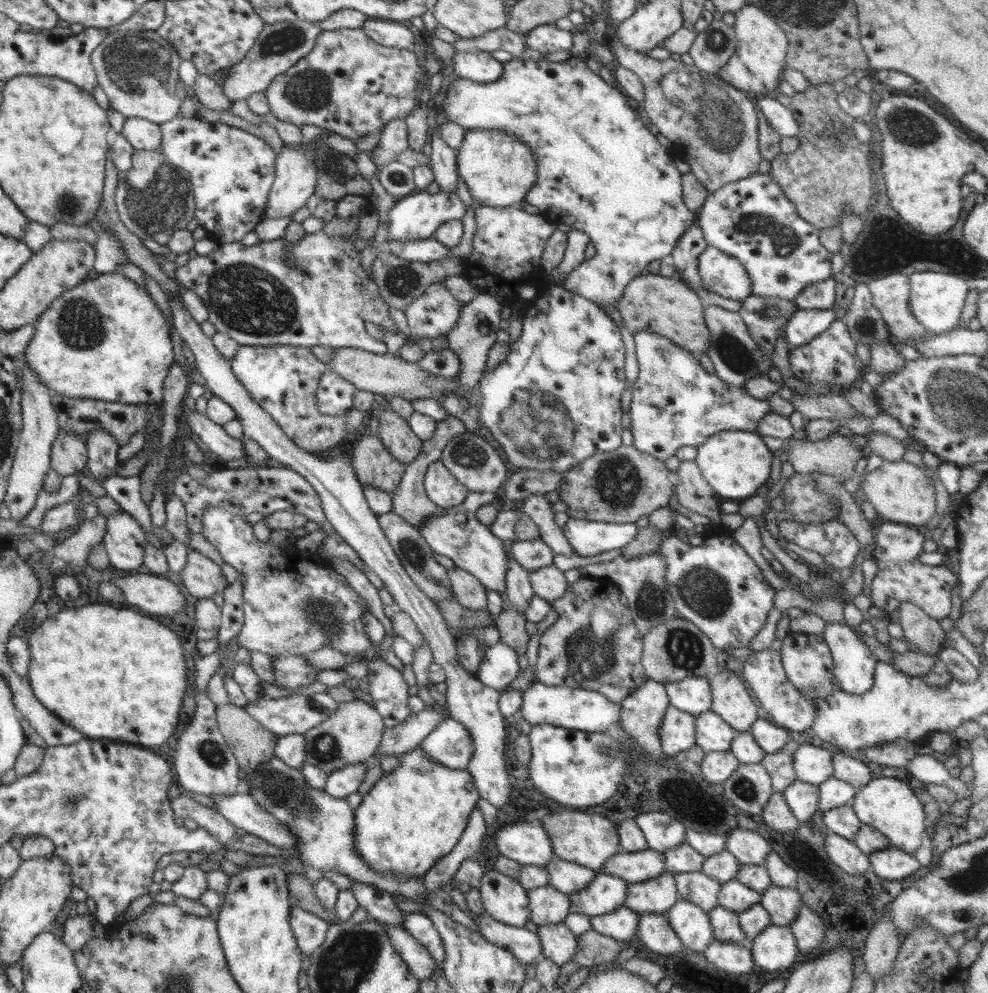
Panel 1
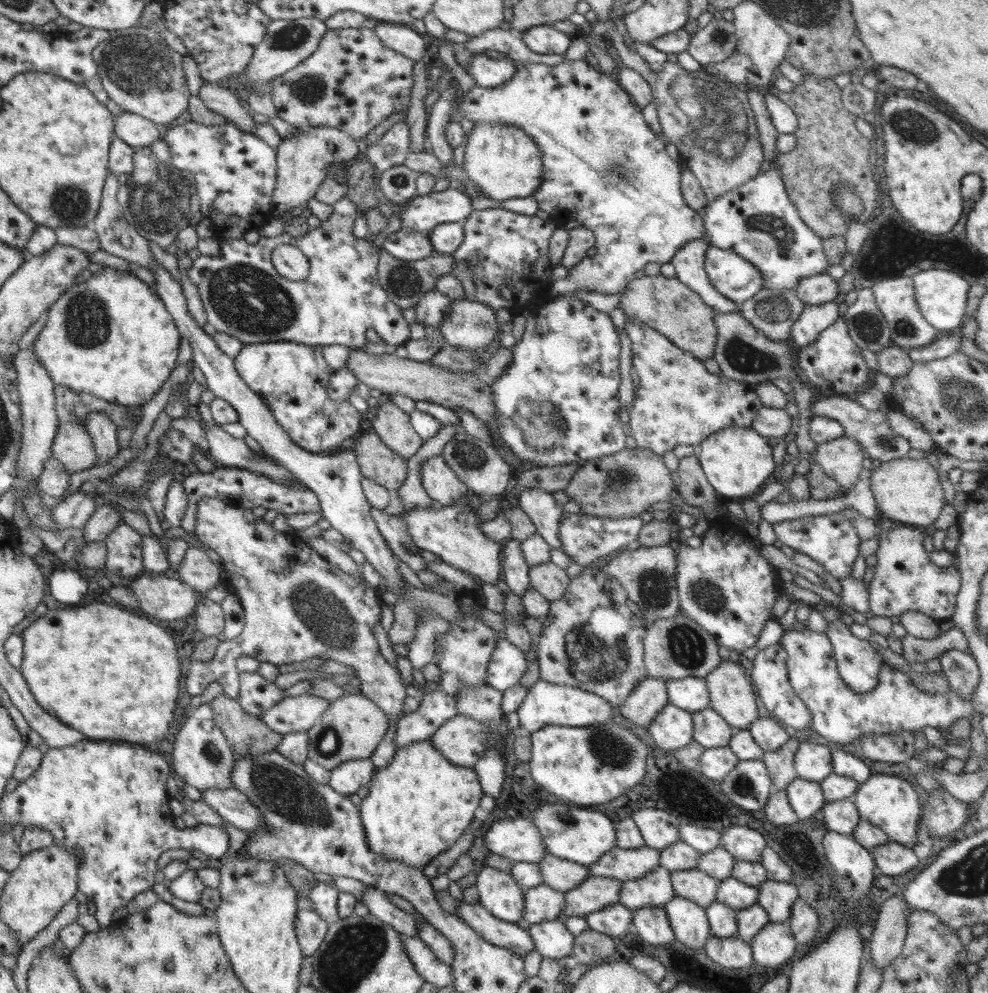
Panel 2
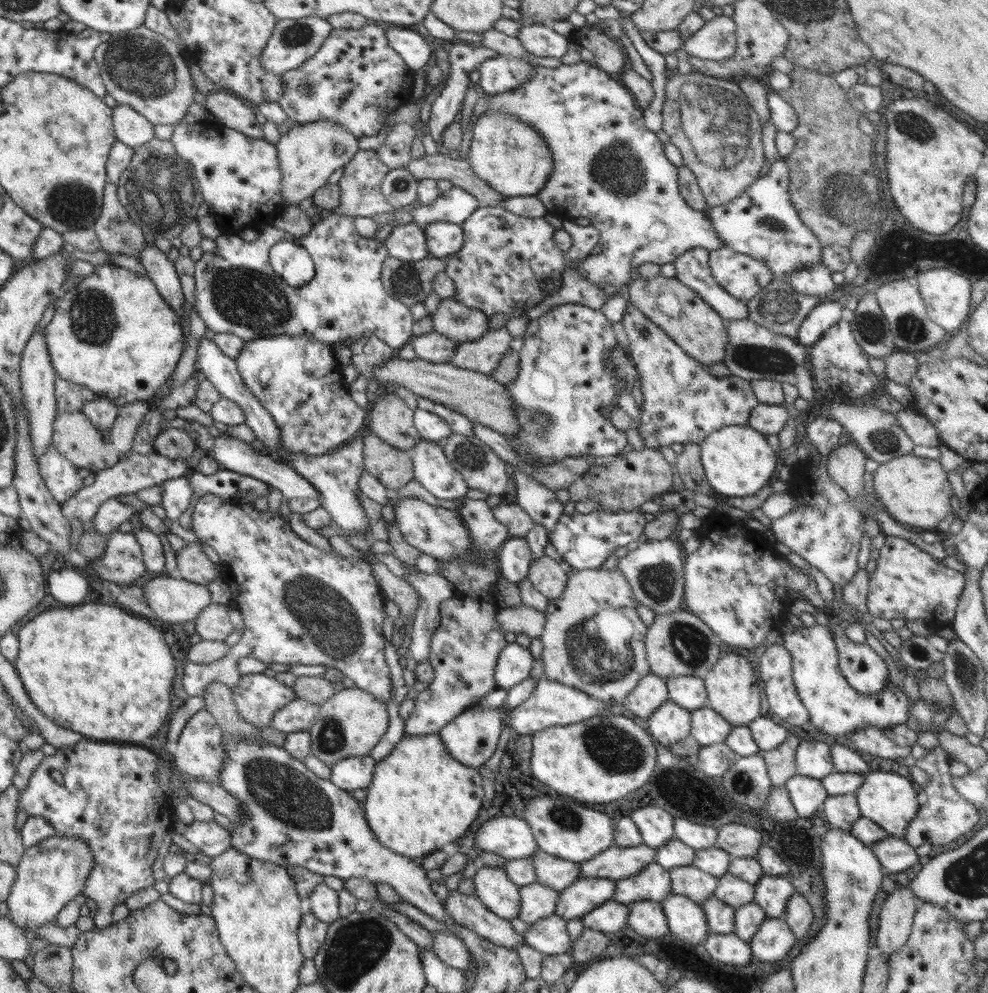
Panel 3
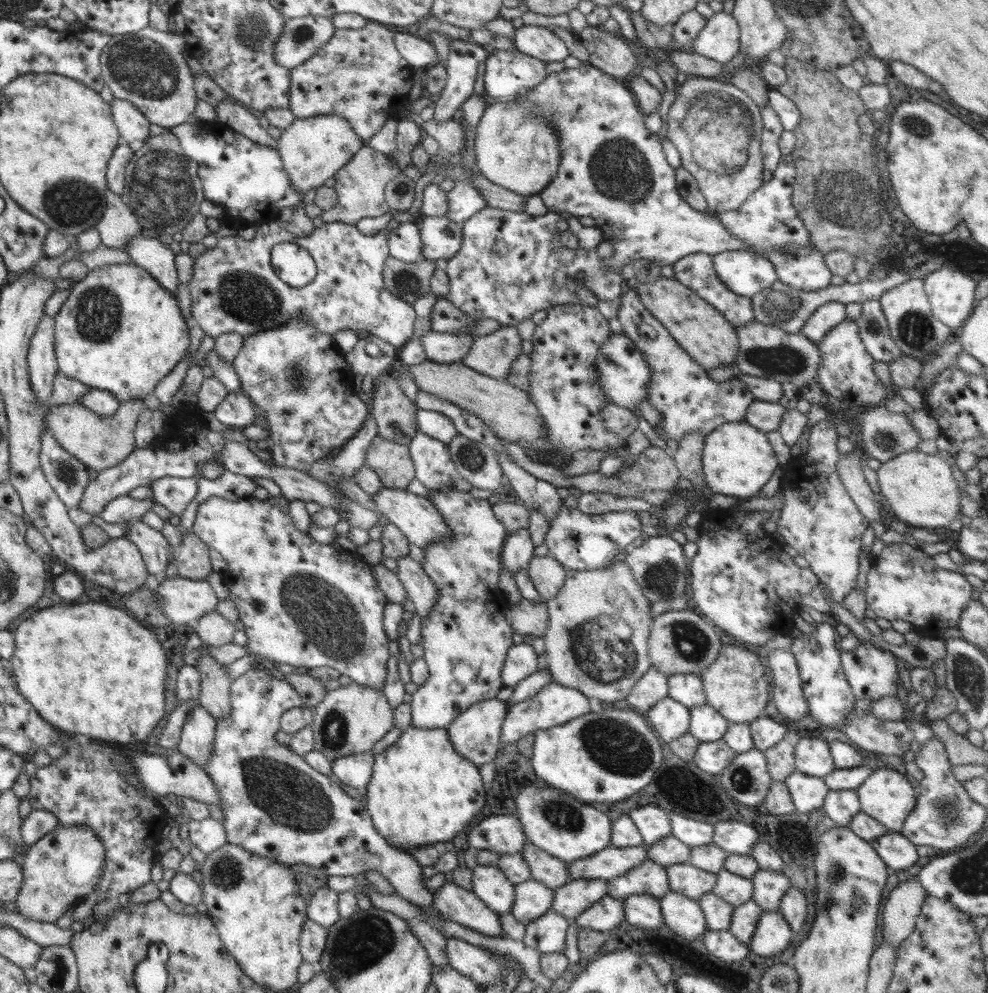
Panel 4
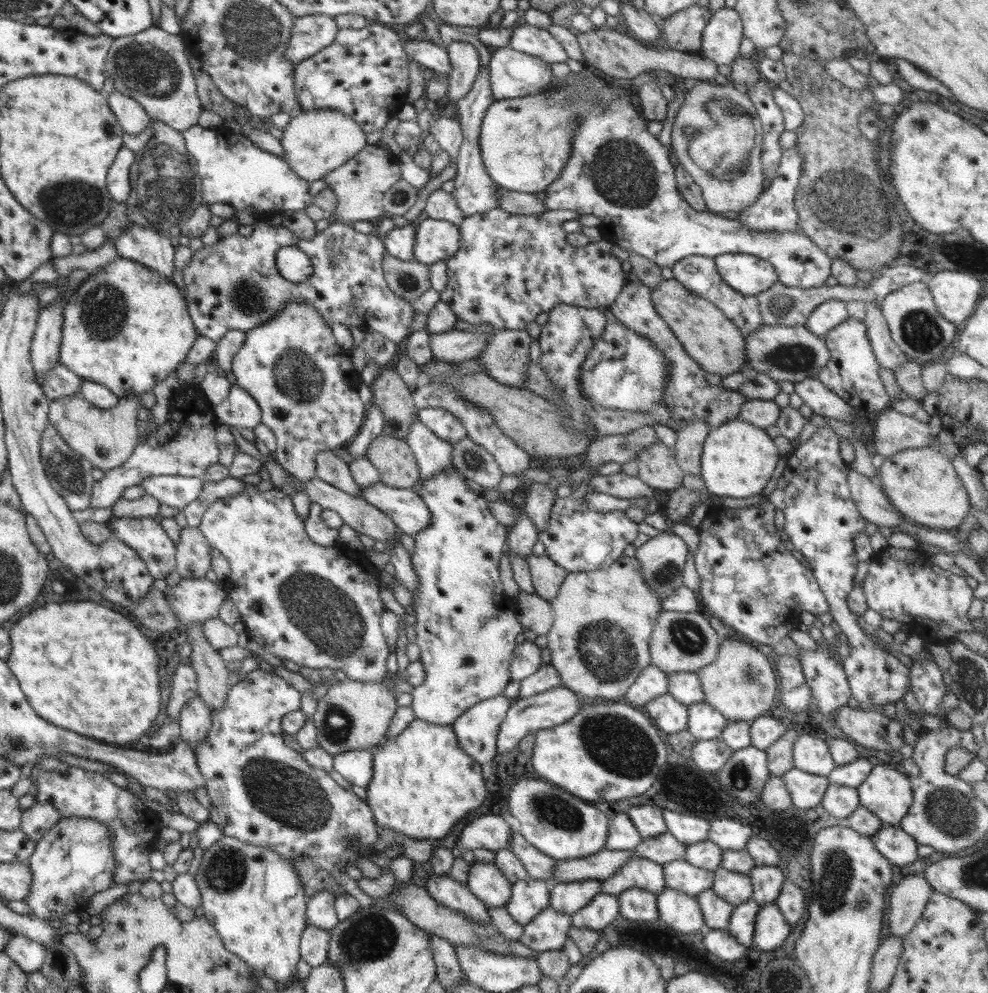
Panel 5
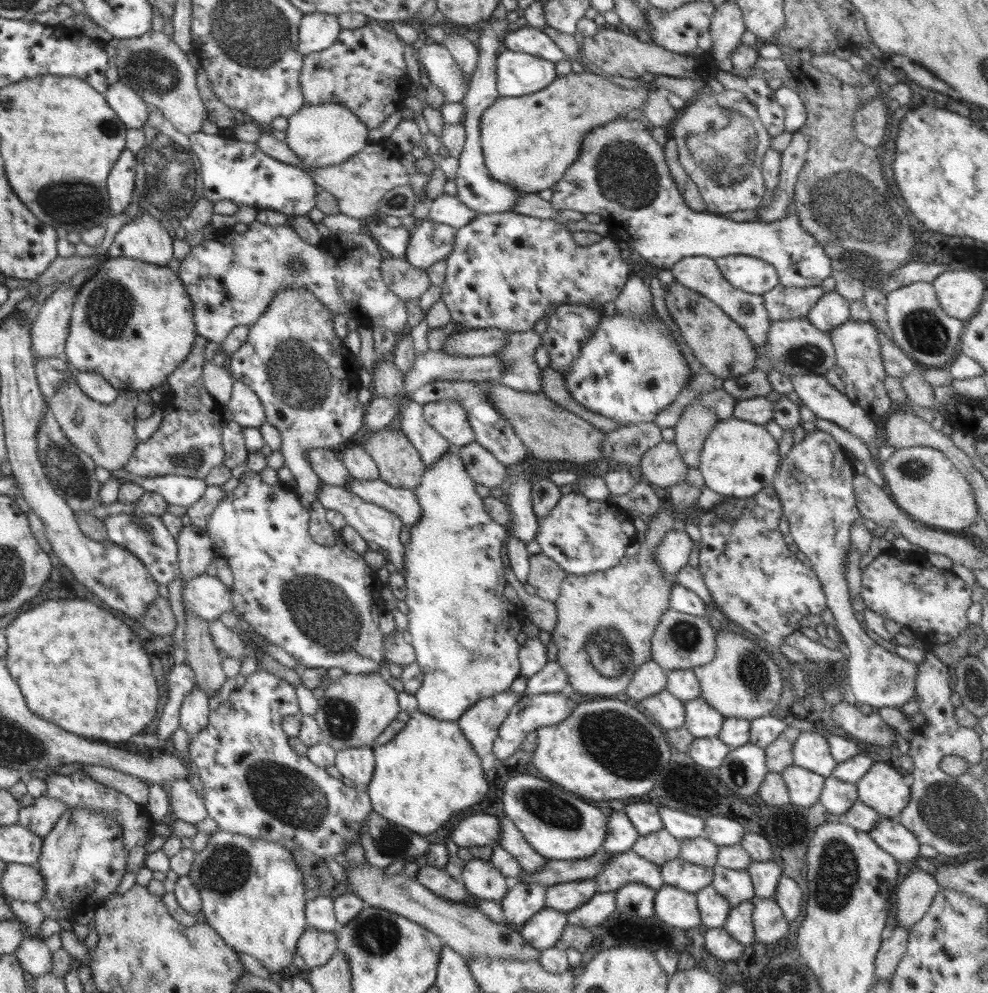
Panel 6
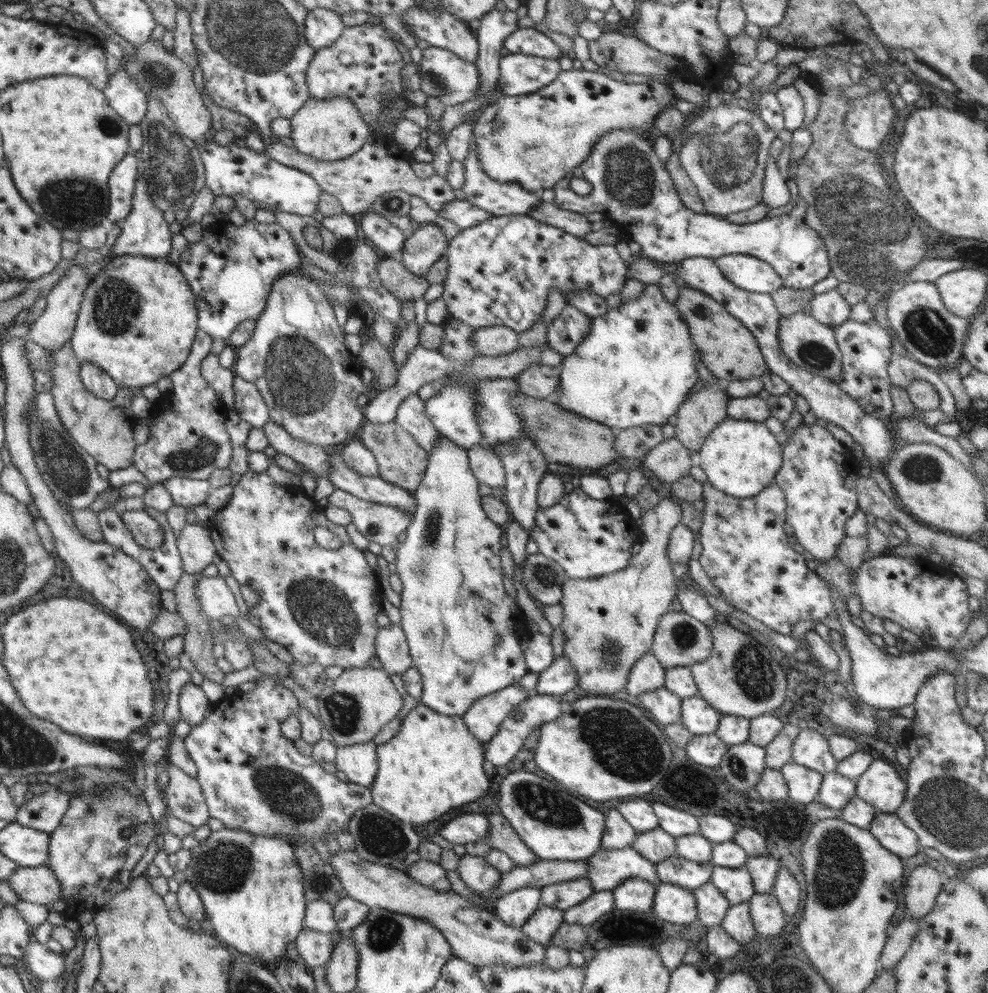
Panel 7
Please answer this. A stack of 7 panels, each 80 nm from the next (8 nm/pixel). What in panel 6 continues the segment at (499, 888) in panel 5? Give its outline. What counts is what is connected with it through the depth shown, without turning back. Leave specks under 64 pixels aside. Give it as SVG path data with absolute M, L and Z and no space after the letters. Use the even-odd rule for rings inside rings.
M468 860L462 869L462 884L468 893L478 899L500 903L508 893L511 883L489 861Z

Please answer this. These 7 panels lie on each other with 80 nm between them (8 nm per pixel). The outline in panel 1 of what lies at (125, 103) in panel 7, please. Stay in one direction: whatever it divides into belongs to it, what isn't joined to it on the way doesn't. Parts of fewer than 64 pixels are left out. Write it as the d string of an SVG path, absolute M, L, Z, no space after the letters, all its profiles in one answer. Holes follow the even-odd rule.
M138 117L125 118L122 136L136 151L160 151L162 144L161 129L158 124Z

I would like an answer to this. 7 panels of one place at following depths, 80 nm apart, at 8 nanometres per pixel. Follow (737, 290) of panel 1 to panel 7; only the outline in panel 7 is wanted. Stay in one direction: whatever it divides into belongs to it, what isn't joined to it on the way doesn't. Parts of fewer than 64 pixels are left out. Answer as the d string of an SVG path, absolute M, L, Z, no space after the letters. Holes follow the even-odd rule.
M724 255L715 259L720 272L734 286L748 292L771 294L781 284L780 275L770 263L750 255Z

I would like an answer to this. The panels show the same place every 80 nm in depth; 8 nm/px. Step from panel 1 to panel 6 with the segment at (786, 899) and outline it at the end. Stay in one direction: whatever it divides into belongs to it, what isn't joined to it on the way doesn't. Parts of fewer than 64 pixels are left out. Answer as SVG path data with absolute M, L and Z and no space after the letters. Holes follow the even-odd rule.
M770 860L764 862L752 861L745 869L751 878L755 897L772 899L776 894L779 878L783 874L778 863Z

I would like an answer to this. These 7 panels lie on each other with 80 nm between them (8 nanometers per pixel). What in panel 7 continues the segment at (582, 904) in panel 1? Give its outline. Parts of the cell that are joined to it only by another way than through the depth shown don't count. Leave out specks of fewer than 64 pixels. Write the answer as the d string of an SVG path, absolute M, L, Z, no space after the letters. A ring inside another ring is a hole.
M588 878L548 884L548 886L540 887L540 893L542 893L541 904L565 911L567 908L580 904L594 892Z

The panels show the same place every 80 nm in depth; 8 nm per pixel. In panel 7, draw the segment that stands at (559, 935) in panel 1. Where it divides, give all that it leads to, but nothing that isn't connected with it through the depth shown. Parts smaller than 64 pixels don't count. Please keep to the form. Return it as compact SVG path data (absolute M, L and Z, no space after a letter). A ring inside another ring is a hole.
M540 906L520 929L526 936L530 937L530 940L548 947L550 939L564 921L563 911L554 907Z

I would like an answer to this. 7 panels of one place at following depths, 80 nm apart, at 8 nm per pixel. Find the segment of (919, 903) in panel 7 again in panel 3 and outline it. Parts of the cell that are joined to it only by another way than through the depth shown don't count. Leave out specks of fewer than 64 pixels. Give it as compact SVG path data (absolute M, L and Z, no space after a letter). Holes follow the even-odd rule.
M908 886L894 890L882 904L877 946L886 958L906 945L917 907L917 896Z

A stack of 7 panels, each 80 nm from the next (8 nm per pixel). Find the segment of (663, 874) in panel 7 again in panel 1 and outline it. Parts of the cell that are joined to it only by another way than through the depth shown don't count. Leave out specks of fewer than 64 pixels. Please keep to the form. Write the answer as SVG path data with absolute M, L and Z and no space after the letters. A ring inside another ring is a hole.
M680 872L673 874L677 894L680 899L697 904L708 912L719 904L718 894L721 890L720 882L713 880L700 872Z

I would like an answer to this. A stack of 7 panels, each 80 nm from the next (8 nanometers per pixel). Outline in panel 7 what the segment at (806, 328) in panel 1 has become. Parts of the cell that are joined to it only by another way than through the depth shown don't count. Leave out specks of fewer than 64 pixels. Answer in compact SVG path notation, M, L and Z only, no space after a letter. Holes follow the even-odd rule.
M836 290L817 294L809 300L809 312L820 324L834 329L841 326L851 315L851 306Z

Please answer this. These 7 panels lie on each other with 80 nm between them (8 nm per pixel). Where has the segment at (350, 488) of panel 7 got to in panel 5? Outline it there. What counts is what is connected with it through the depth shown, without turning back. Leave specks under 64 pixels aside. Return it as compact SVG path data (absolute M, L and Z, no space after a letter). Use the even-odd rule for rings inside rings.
M380 482L361 487L361 496L385 512L396 523L398 531L412 538L431 523L430 509L412 489L394 488Z

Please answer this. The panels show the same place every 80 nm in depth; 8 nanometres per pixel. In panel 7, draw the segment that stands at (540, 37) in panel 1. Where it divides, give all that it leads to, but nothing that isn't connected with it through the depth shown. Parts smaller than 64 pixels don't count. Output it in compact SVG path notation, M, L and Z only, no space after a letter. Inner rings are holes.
M533 27L516 29L508 38L505 38L504 52L522 53L544 58L560 58L562 50L548 35Z

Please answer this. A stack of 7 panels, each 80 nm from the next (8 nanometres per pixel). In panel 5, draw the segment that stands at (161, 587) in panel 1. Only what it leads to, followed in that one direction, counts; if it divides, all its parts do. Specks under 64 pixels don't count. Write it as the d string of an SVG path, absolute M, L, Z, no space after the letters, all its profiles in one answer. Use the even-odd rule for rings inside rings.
M204 577L203 579L186 579L181 578L178 585L174 587L167 586L165 599L167 600L168 608L172 610L178 622L183 626L188 623L202 623L209 618L218 617L222 602L228 598L227 591L223 589L224 584L214 583Z

